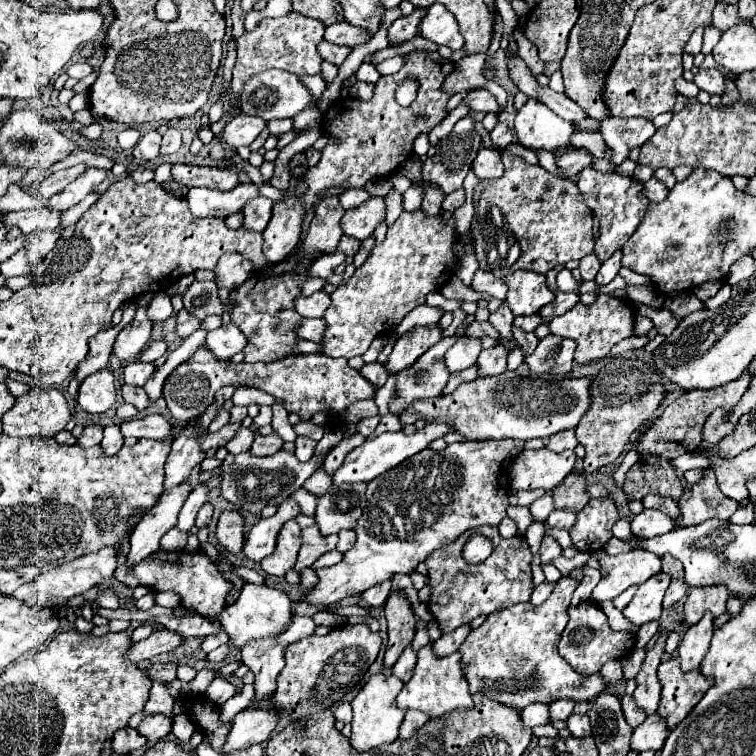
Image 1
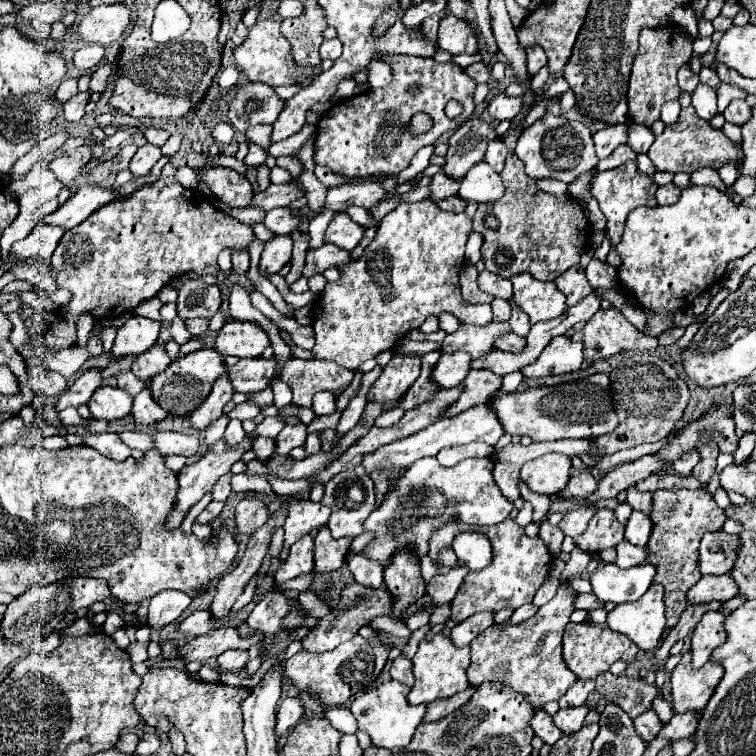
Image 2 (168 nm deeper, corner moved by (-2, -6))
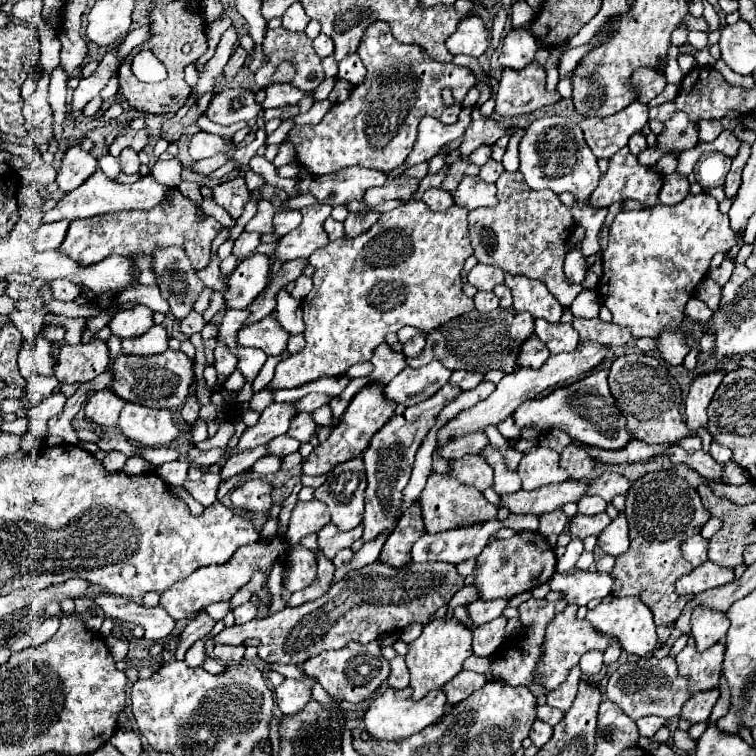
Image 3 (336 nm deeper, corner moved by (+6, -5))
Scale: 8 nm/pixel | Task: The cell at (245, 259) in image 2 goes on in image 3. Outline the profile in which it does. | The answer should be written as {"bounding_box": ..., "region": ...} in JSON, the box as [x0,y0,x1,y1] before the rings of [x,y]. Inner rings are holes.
{"bounding_box":[234,231,260,259],"region":[[[244,231],[238,239],[236,239],[236,243],[234,243],[234,255],[238,257],[238,259],[244,259],[244,257],[248,257],[258,245],[260,245],[260,233],[248,233],[248,231]]]}

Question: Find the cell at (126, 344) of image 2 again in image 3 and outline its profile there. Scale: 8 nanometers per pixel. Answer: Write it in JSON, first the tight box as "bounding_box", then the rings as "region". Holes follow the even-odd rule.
{"bounding_box":[108,305,154,339],"region":[[[134,305],[132,309],[118,311],[108,327],[112,329],[114,335],[118,335],[122,339],[134,337],[134,335],[142,335],[154,325],[152,315],[154,315],[152,309],[148,309],[144,305]]]}

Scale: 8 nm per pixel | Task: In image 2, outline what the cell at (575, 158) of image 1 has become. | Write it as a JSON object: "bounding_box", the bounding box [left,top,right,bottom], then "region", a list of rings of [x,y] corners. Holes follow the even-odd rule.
{"bounding_box":[594,124,626,160],"region":[[[626,124],[606,126],[594,134],[594,148],[596,148],[596,156],[600,160],[606,158],[620,144],[626,144]]]}

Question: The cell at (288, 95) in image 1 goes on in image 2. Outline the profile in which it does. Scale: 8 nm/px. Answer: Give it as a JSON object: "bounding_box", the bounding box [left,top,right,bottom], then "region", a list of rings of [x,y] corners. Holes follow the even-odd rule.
{"bounding_box":[228,82,286,132],"region":[[[248,82],[230,102],[228,120],[236,130],[246,132],[256,124],[274,124],[276,116],[284,110],[284,104],[286,100],[282,100],[270,84]]]}

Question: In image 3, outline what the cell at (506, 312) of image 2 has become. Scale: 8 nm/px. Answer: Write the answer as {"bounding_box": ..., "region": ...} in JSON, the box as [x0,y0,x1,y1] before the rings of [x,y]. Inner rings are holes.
{"bounding_box":[474,291,498,313],"region":[[[478,291],[476,297],[474,297],[474,303],[476,303],[476,309],[478,311],[488,313],[488,311],[494,311],[498,307],[498,297],[492,291],[488,291],[488,293]]]}

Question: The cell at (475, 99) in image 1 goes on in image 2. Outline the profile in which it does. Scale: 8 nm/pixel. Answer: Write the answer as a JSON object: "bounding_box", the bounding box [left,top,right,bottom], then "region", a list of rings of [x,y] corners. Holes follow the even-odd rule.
{"bounding_box":[486,94,522,120],"region":[[[498,94],[492,102],[488,102],[486,110],[494,120],[512,120],[522,106],[522,98],[508,98],[504,94]]]}

